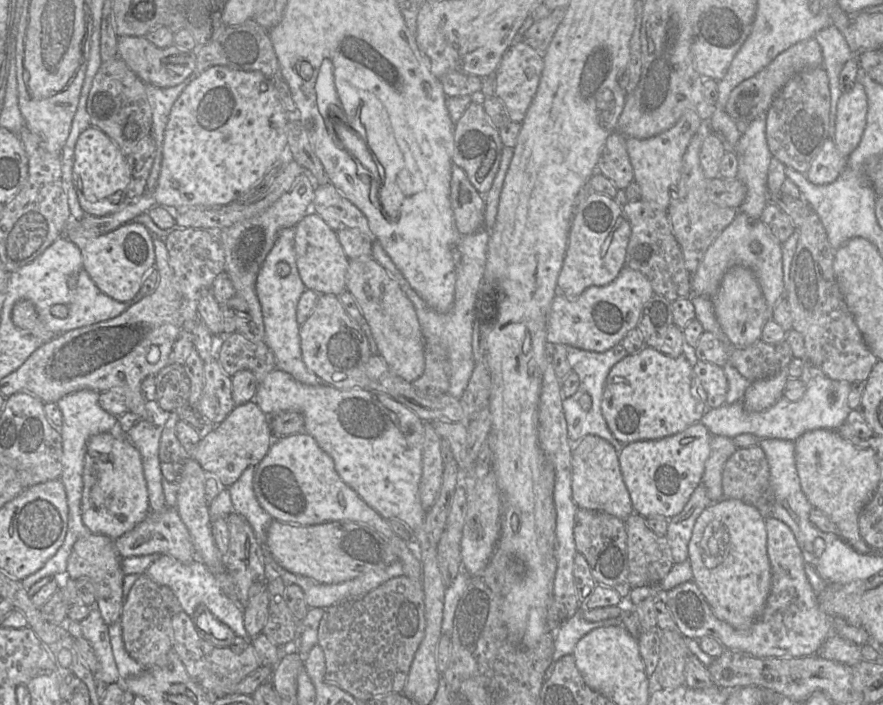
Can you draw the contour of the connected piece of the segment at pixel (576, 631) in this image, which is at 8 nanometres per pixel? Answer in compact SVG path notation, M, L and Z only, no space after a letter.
M579 611L567 622L561 625L554 634L554 652L552 662L544 673L544 680L550 678L557 661L564 655L573 654L577 642L588 632L604 626L622 625L619 618L586 621Z

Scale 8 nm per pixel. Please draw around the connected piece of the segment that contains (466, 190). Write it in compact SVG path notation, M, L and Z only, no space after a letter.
M452 165L450 203L455 226L461 236L483 228L485 199L471 185L464 171Z

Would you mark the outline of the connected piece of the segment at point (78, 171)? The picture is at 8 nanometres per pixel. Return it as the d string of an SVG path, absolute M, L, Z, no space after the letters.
M88 127L77 139L72 177L79 204L85 214L106 216L120 211L130 200L127 197L129 168L126 155L97 127Z

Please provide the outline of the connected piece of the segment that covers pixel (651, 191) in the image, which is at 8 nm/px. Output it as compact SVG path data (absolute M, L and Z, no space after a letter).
M686 110L670 129L647 139L626 137L626 149L633 168L634 181L641 189L641 199L667 209L671 192L680 179L684 153L691 138L697 133L702 119L692 110Z

